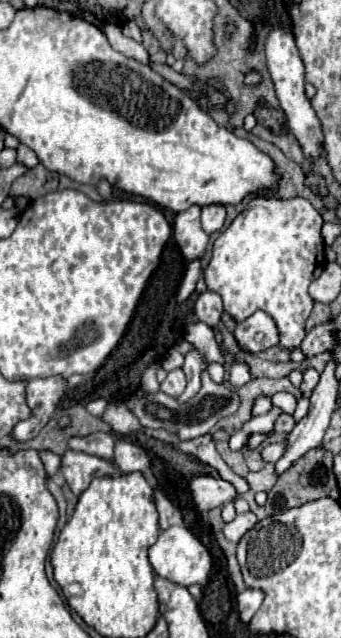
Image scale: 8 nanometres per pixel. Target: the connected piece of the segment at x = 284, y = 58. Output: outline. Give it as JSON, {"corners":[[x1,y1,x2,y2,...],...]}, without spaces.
{"corners":[[274,27,270,31,268,41,266,41,266,59,268,59,268,71,270,71,274,87,276,87,276,97,280,99,280,107,286,113,288,127,290,127,292,135,298,139,298,143,304,151,304,157,310,161,316,161,324,153,324,133,320,129,320,119,316,117,316,111,312,109,312,103,304,93,304,85,306,85,304,63,298,55,294,37,290,31,286,31,282,27]]}

